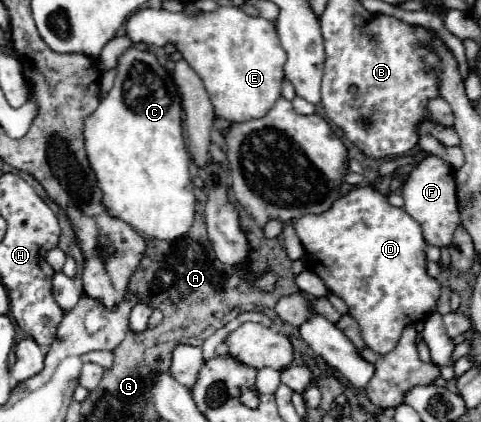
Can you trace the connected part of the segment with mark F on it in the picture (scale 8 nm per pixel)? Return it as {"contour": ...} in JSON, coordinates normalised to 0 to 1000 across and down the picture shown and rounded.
{"contour":[[[888,367],[842,419],[834,462],[842,472],[838,495],[879,538],[879,562],[884,562],[888,581],[904,581],[913,590],[933,585],[938,581],[938,562],[946,552],[946,538],[958,533],[942,400],[921,377],[913,377],[904,367]]]}

